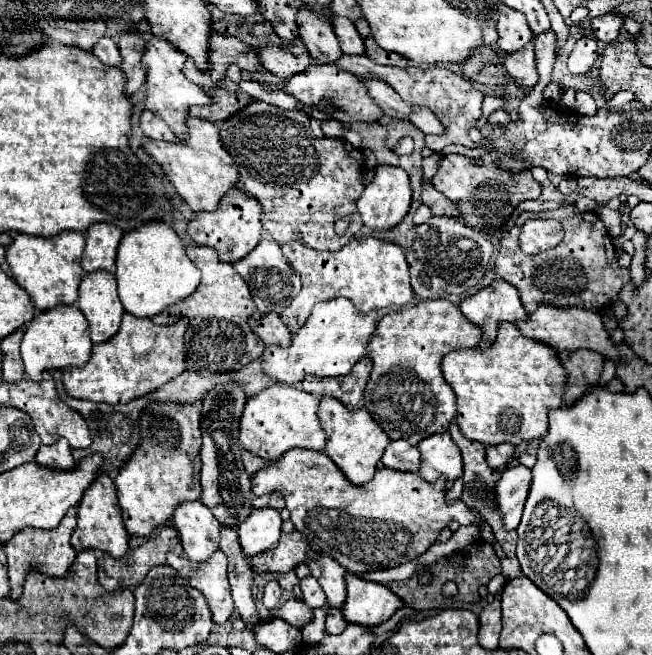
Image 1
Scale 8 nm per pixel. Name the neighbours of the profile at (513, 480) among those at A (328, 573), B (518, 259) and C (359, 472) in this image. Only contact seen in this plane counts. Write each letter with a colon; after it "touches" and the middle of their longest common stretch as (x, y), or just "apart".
A: apart
B: apart
C: apart

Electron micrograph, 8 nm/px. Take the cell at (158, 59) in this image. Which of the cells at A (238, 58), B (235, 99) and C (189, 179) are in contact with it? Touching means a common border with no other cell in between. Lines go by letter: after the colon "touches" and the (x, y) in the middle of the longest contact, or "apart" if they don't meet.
A: touches (194, 82)
B: touches (201, 105)
C: touches (185, 128)

